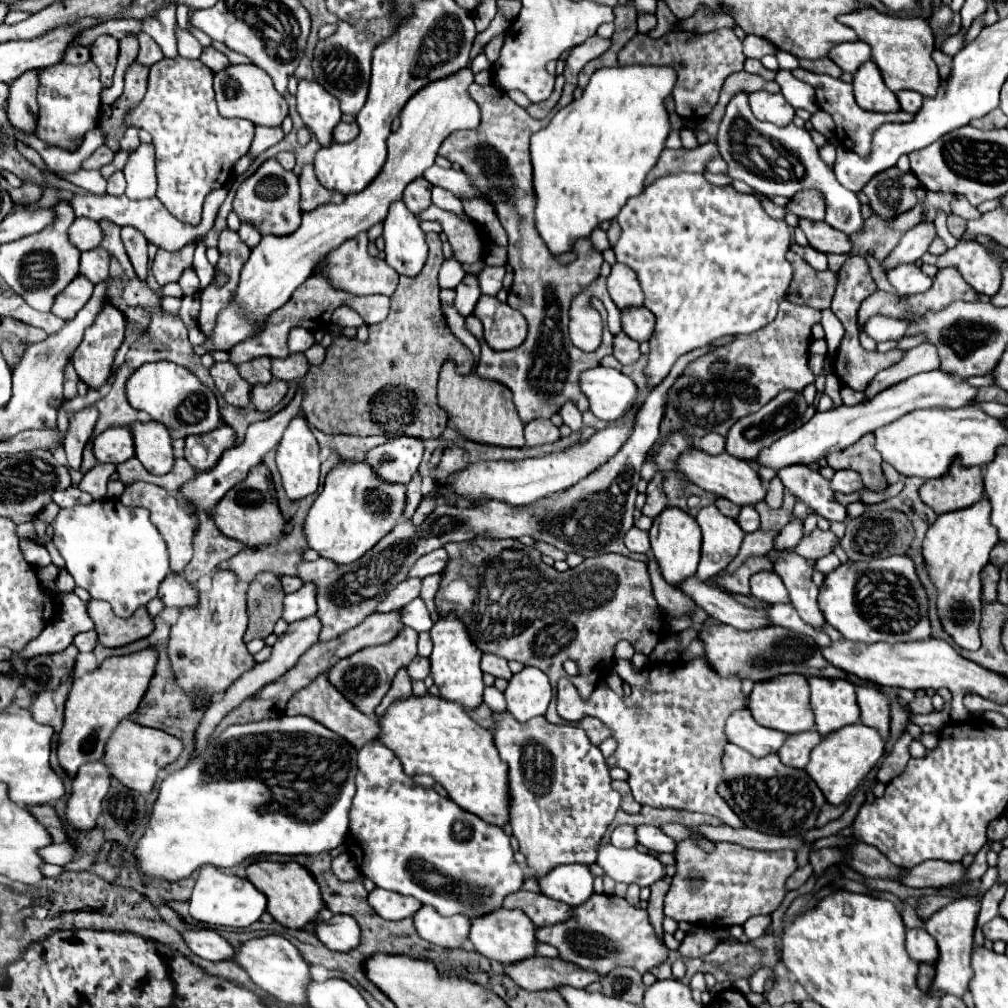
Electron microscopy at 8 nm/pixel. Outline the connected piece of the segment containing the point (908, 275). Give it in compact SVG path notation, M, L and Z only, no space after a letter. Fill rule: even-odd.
M902 264L890 270L888 280L900 292L900 296L922 294L932 286L932 278L926 276L916 264Z

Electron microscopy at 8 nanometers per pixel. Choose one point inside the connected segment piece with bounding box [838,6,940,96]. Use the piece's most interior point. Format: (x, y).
(901, 47)

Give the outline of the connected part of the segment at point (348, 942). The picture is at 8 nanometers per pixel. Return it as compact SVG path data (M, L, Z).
M342 914L316 924L316 938L334 952L348 952L360 942L360 928L354 918Z

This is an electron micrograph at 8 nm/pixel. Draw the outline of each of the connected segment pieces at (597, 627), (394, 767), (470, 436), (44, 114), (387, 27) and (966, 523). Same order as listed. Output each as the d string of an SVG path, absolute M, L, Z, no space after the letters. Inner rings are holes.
M510 538L492 542L488 540L472 540L460 544L450 542L444 546L444 550L450 556L450 564L446 564L446 570L442 572L440 590L436 594L436 610L440 618L446 618L450 612L454 612L454 606L442 598L442 590L448 586L448 582L464 578L466 582L476 586L478 608L470 608L468 612L464 608L458 608L456 612L458 620L462 620L462 624L470 634L470 640L478 646L482 654L496 654L506 660L518 660L524 666L542 668L542 672L550 676L554 695L546 712L546 720L552 724L566 724L566 720L560 718L556 710L557 682L562 676L568 676L562 668L566 660L574 660L578 664L578 676L568 676L568 678L578 688L580 696L588 698L596 688L596 684L604 680L606 674L610 672L614 664L614 646L620 640L628 640L636 652L650 656L660 640L660 628L664 634L664 620L656 618L658 604L652 594L646 562L636 562L622 554L600 554L594 558L586 558L574 570L558 572L542 562L540 552L534 546L524 546L518 540ZM558 624L568 624L568 630L576 632L544 632L544 630L556 630L554 626Z
M380 740L366 744L358 752L356 796L350 808L348 844L360 872L378 888L414 896L422 904L434 906L442 916L464 914L470 920L480 918L482 914L502 908L504 898L522 890L524 884L524 870L514 862L510 838L504 834L504 830L462 810L450 798L440 796L434 788L418 786L412 776L404 772L392 750L380 744ZM474 894L476 898L484 900L484 904L476 904Z
M448 360L440 372L438 406L446 410L450 426L466 440L502 448L524 448L524 424L518 418L510 390L498 382L482 380L478 374L458 374L452 360Z
M94 62L86 64L54 64L50 68L38 70L38 104L40 104L40 116L38 116L38 128L36 136L60 146L64 150L74 150L76 142L92 128L98 126L98 108L100 108L100 94L102 94L102 82L100 82L100 70Z
M374 18L372 22L338 22L338 30L328 36L326 40L320 40L314 48L314 80L328 90L332 96L340 100L340 110L346 114L358 114L368 98L368 86L370 86L370 60L372 50L382 42L392 30L396 28L394 22L378 22Z
M982 500L966 510L956 510L938 516L926 532L922 544L924 568L936 588L938 618L946 634L964 650L980 648L978 626L982 620L982 582L980 570L988 564L988 554L998 542L998 532L990 524L990 504Z

